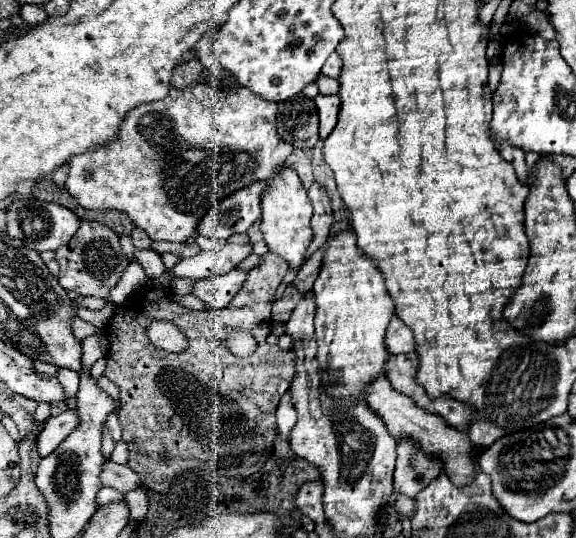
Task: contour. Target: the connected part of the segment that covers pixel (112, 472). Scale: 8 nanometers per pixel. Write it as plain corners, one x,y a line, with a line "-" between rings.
108,460
106,466
104,466
104,470
102,470
102,484
110,486
110,488
116,488
122,494
128,492
134,486
144,488
144,484
142,484
142,480
138,478
136,472
132,472
128,466
116,464
112,460

